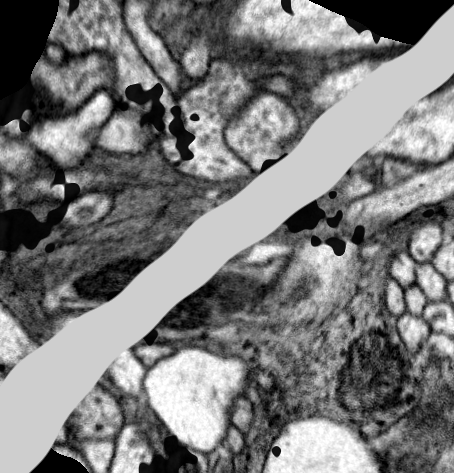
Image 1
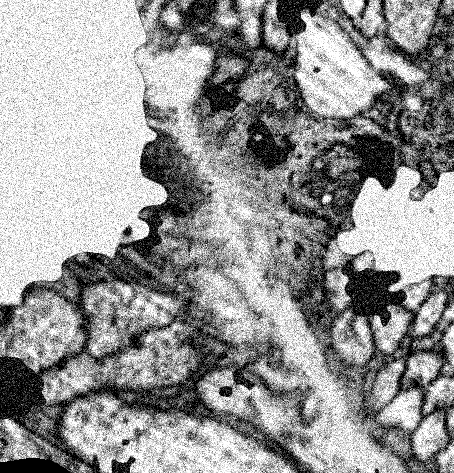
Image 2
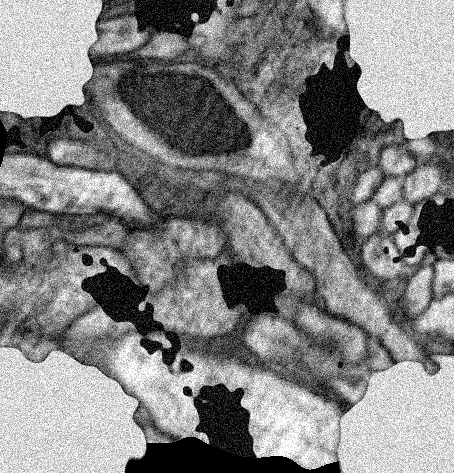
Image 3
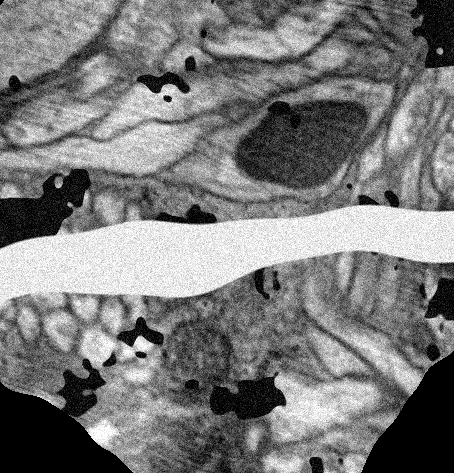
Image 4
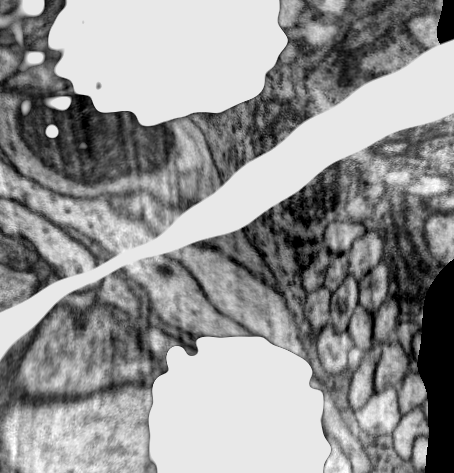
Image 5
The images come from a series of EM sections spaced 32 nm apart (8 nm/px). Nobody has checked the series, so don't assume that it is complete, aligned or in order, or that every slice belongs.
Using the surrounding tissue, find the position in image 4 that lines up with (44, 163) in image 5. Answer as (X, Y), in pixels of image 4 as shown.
(318, 103)

